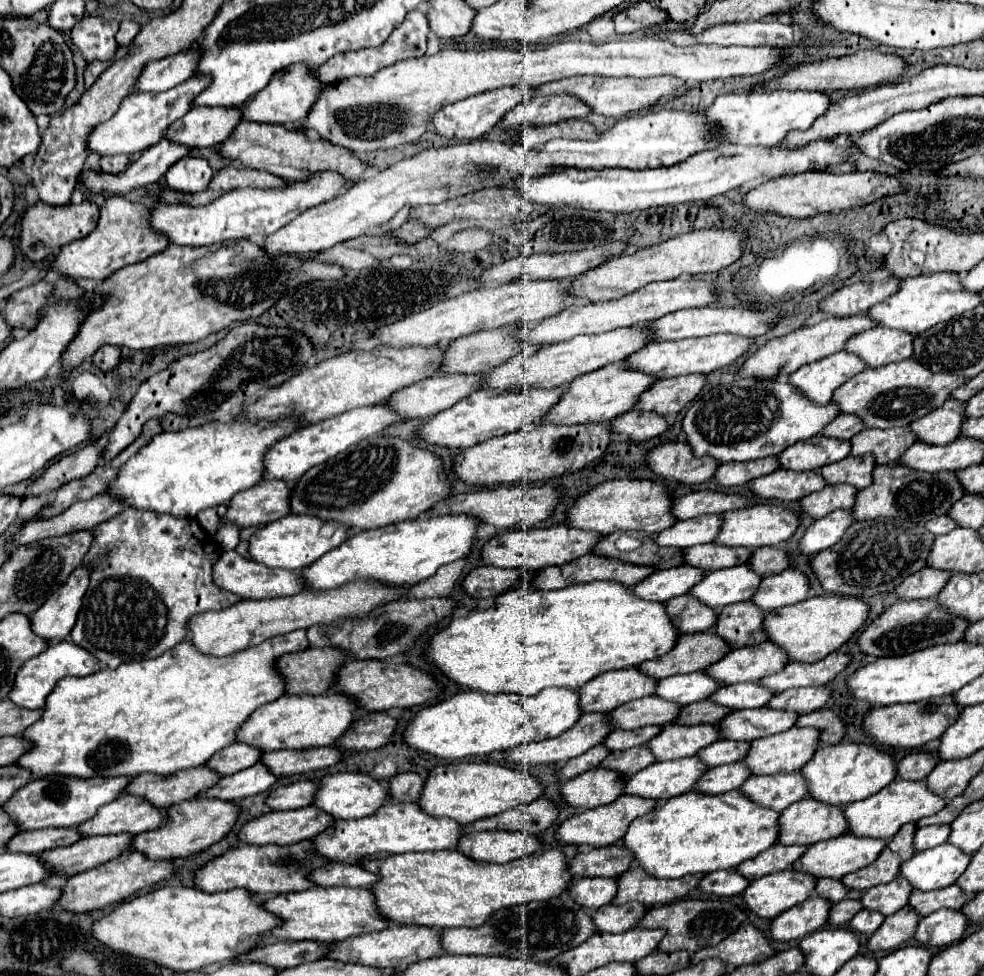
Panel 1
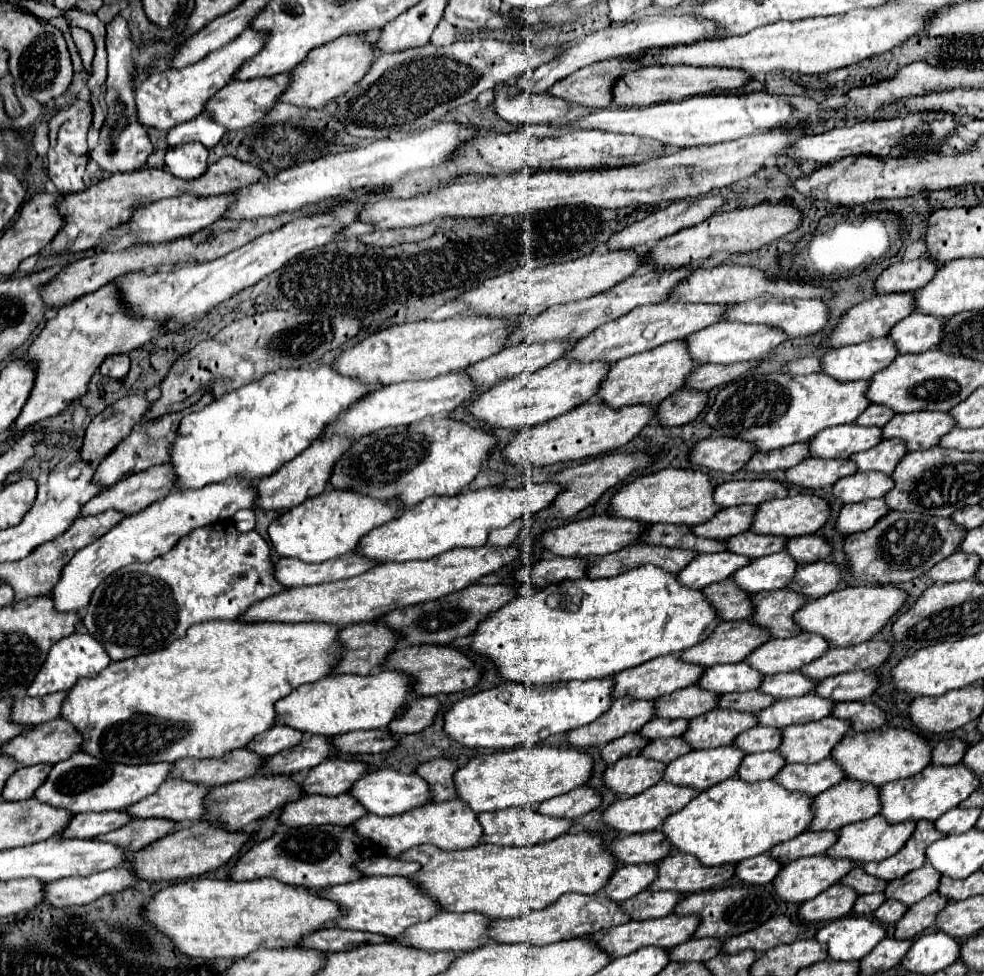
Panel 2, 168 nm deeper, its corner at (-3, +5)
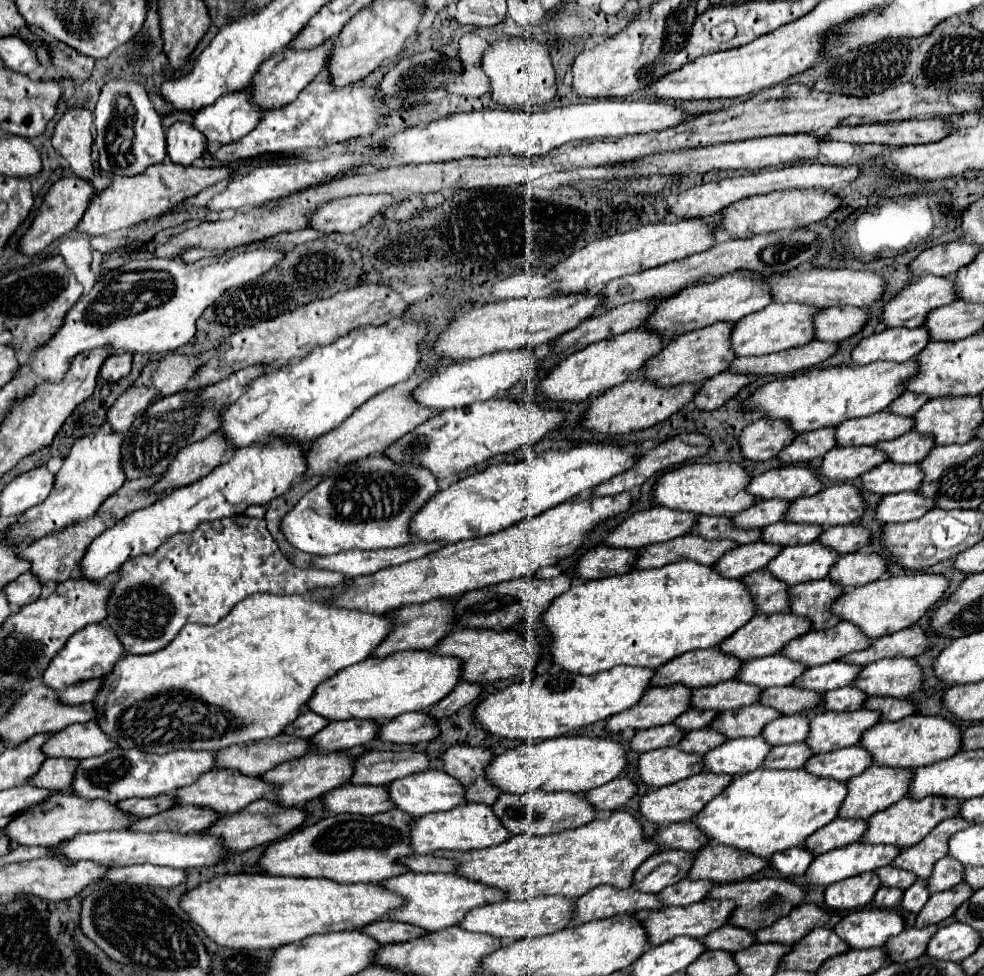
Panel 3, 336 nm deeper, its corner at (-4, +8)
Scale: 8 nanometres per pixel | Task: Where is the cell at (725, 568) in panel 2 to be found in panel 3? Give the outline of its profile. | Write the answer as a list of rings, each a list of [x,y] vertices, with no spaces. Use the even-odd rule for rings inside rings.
[[[754,542],[754,544],[744,544],[738,546],[730,552],[726,552],[722,556],[722,560],[716,564],[718,572],[726,578],[742,578],[750,572],[762,570],[766,568],[766,564],[770,560],[774,560],[774,556],[778,556],[782,548],[778,548],[778,544],[762,544],[762,542]]]

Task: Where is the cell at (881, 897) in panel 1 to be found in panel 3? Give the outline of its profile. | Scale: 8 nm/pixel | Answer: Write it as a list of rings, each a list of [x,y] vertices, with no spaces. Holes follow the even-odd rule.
[[[952,856],[938,860],[938,864],[934,864],[934,872],[928,880],[930,892],[934,894],[934,892],[954,888],[956,884],[962,882],[962,872],[964,872],[964,864],[958,864],[958,860],[954,860]]]

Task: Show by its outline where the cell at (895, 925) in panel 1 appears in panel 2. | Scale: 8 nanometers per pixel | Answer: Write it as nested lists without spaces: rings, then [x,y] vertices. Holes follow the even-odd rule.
[[[933,893],[927,895],[925,899],[921,899],[919,903],[911,905],[909,911],[905,911],[905,915],[895,923],[895,939],[913,939],[915,935],[919,935],[921,931],[925,931],[927,927],[933,925],[935,915],[947,905],[947,899]]]

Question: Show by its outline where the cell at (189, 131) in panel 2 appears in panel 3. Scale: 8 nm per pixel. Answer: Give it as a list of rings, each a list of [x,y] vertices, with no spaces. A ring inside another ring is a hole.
[[[248,90],[220,96],[214,104],[202,108],[194,116],[194,126],[214,144],[230,144],[240,140],[258,126],[264,110],[252,102]]]

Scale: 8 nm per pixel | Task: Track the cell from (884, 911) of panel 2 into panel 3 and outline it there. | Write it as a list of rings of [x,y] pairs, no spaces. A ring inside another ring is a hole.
[[[918,878],[918,880],[904,892],[904,900],[902,900],[900,906],[902,906],[904,910],[908,910],[908,912],[918,914],[918,912],[924,908],[924,904],[928,902],[928,898],[930,898],[928,880]]]

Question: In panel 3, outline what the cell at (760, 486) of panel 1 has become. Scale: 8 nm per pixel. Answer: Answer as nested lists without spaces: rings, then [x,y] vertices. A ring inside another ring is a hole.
[[[836,446],[824,456],[820,470],[830,480],[848,482],[862,476],[866,470],[876,468],[886,460],[888,460],[886,452],[874,446],[850,446],[850,448]]]

